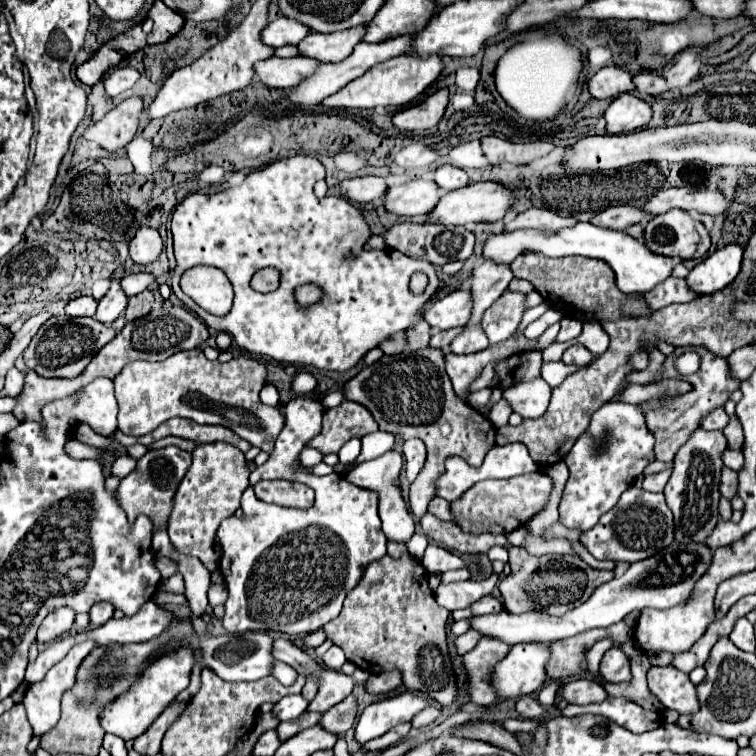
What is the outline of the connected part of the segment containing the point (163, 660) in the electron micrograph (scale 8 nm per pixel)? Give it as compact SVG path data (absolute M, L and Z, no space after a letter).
M181 646L173 652L157 658L145 672L141 672L141 676L135 682L135 688L131 688L131 692L125 692L123 696L119 696L119 700L115 700L115 704L109 704L103 710L101 726L105 728L105 732L115 734L123 740L133 740L139 734L143 734L153 724L153 720L171 704L171 700L181 690L187 688L191 668L193 668L193 650L189 646Z

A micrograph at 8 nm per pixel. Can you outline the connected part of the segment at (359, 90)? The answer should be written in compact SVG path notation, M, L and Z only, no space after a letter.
M403 54L391 60L377 64L375 68L367 70L363 76L345 84L335 96L329 96L321 102L327 110L343 110L343 108L361 108L369 110L375 106L405 106L415 100L443 70L443 62L439 56L431 56L431 60L411 60L411 56Z

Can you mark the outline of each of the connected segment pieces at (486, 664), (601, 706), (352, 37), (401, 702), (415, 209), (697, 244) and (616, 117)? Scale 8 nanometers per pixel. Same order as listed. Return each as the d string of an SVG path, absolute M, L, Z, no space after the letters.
M483 636L479 644L463 656L465 670L469 672L469 696L475 704L495 704L499 700L497 692L491 688L491 674L499 660L509 654L511 646L507 646L499 638Z
M607 696L603 702L597 704L587 704L587 706L577 706L577 704L569 704L563 714L565 716L579 716L579 714L601 714L613 722L617 722L623 728L629 728L635 734L647 732L647 730L655 730L661 726L661 714L659 712L651 712L641 708L639 704L627 700L627 698L615 698L615 696Z
M365 26L349 28L347 32L335 32L335 34L309 34L297 46L299 56L313 58L321 64L341 62L353 52L353 46L361 42L363 34Z
M411 690L373 702L359 716L359 722L355 728L355 740L359 744L365 744L367 740L379 738L391 728L395 728L397 724L411 722L413 716L427 706L429 706L427 700L421 694Z
M411 180L387 190L385 208L397 216L425 216L441 196L443 192L433 180Z
M677 208L649 220L643 242L653 254L681 260L705 258L711 246L705 226Z
M633 94L617 96L605 110L607 134L627 134L651 120L651 106Z

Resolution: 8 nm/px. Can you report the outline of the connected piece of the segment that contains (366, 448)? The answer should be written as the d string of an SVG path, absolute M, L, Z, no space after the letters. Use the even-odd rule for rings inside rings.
M377 430L377 432L369 434L369 436L363 436L361 442L363 442L363 450L361 450L359 458L350 464L350 470L357 466L359 462L363 462L363 460L377 458L379 454L385 454L387 450L391 450L393 448L393 442L395 442L395 436L391 436L389 432Z

